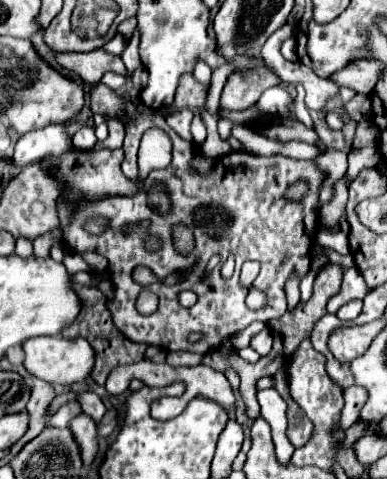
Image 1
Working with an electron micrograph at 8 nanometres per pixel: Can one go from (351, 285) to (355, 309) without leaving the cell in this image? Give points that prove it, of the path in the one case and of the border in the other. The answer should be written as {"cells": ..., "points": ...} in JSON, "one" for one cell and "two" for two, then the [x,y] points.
{"cells":"two","points":[[336,315],[337,311],[343,305],[345,305],[345,303],[349,303],[349,301],[355,300],[362,301]]}

